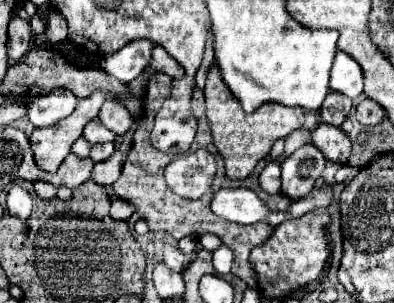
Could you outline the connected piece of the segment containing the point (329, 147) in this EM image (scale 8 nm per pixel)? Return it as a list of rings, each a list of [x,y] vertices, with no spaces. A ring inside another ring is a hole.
[[[320,123],[312,131],[312,145],[320,147],[324,157],[336,159],[336,163],[346,165],[350,159],[350,139],[342,129],[338,129],[334,125]]]

